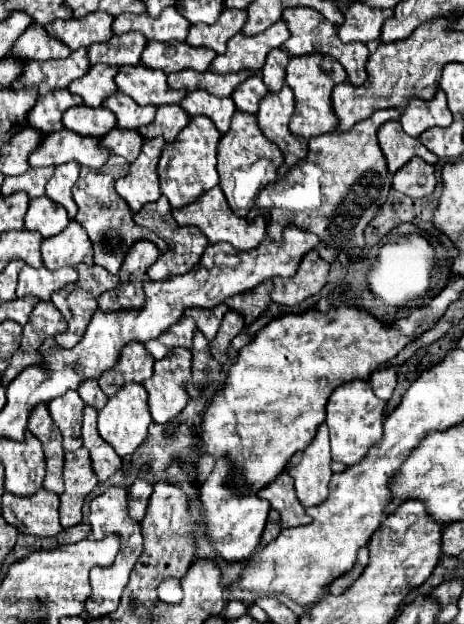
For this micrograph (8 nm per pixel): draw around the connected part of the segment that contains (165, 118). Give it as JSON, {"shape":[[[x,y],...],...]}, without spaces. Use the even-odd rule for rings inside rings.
{"shape":[[[161,105],[157,109],[157,117],[151,125],[139,129],[145,139],[153,139],[157,135],[165,137],[167,143],[173,143],[177,133],[191,121],[191,117],[181,109],[181,105]]]}

